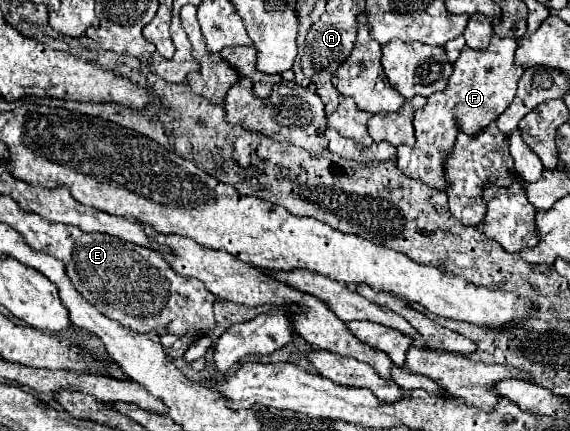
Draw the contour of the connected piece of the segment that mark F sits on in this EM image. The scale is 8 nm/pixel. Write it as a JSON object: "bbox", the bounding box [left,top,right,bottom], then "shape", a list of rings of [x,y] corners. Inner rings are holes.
{"bbox":[397,35,523,191],"shape":[[[493,35],[487,49],[471,49],[463,47],[461,57],[453,63],[453,73],[449,77],[449,85],[441,93],[433,93],[427,97],[425,107],[417,109],[413,125],[417,143],[413,147],[399,145],[397,147],[397,167],[413,179],[423,181],[425,185],[445,191],[445,173],[443,163],[453,149],[457,129],[465,133],[477,133],[481,127],[495,121],[513,101],[517,93],[517,81],[523,71],[521,65],[515,63],[517,39]],[[459,119],[459,123],[455,121]]]}

